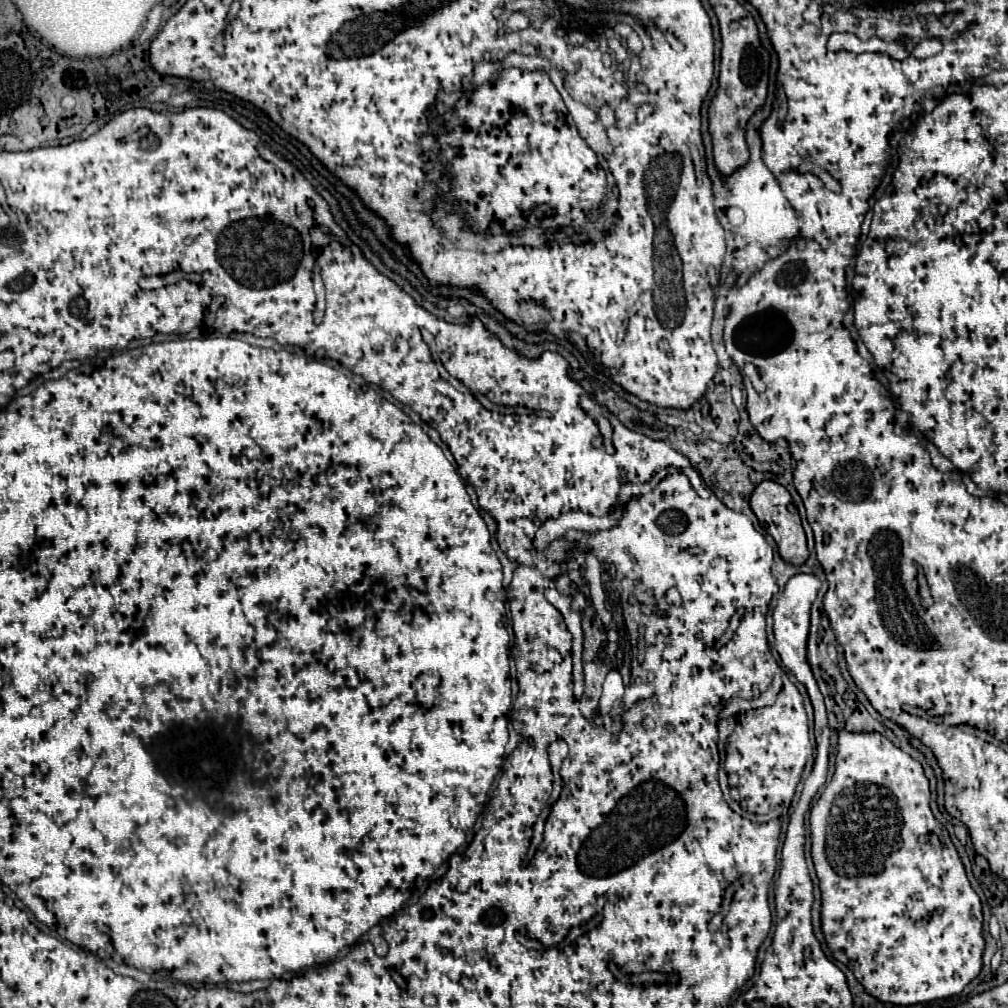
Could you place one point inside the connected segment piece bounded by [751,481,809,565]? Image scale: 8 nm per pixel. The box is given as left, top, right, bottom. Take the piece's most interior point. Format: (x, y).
(771, 502)

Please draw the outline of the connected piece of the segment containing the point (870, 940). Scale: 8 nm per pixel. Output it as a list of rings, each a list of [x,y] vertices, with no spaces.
[[[839,731],[839,743],[837,743],[837,759],[835,759],[835,773],[831,783],[821,793],[819,801],[811,809],[811,857],[813,865],[819,877],[821,887],[821,929],[827,941],[827,947],[831,951],[831,957],[841,963],[855,963],[855,979],[863,985],[863,989],[879,999],[881,1003],[893,1003],[893,1005],[917,1005],[917,1003],[929,1003],[935,999],[945,999],[951,995],[959,995],[969,981],[973,981],[981,969],[983,969],[983,949],[985,949],[985,937],[983,937],[983,913],[981,913],[981,901],[973,887],[969,885],[965,867],[959,859],[959,853],[955,845],[949,839],[949,833],[939,825],[931,811],[931,789],[929,779],[923,773],[923,767],[917,759],[913,759],[909,753],[905,753],[901,747],[893,745],[885,735],[877,731],[867,733],[851,733],[851,731]]]

